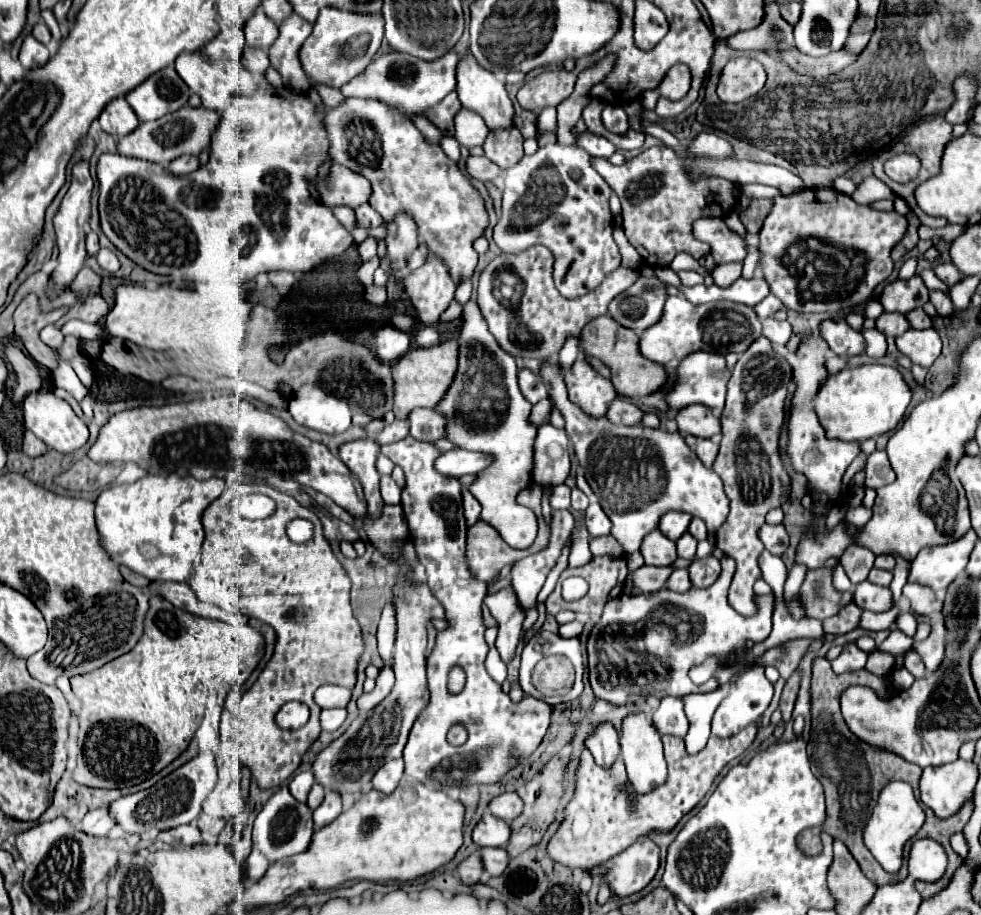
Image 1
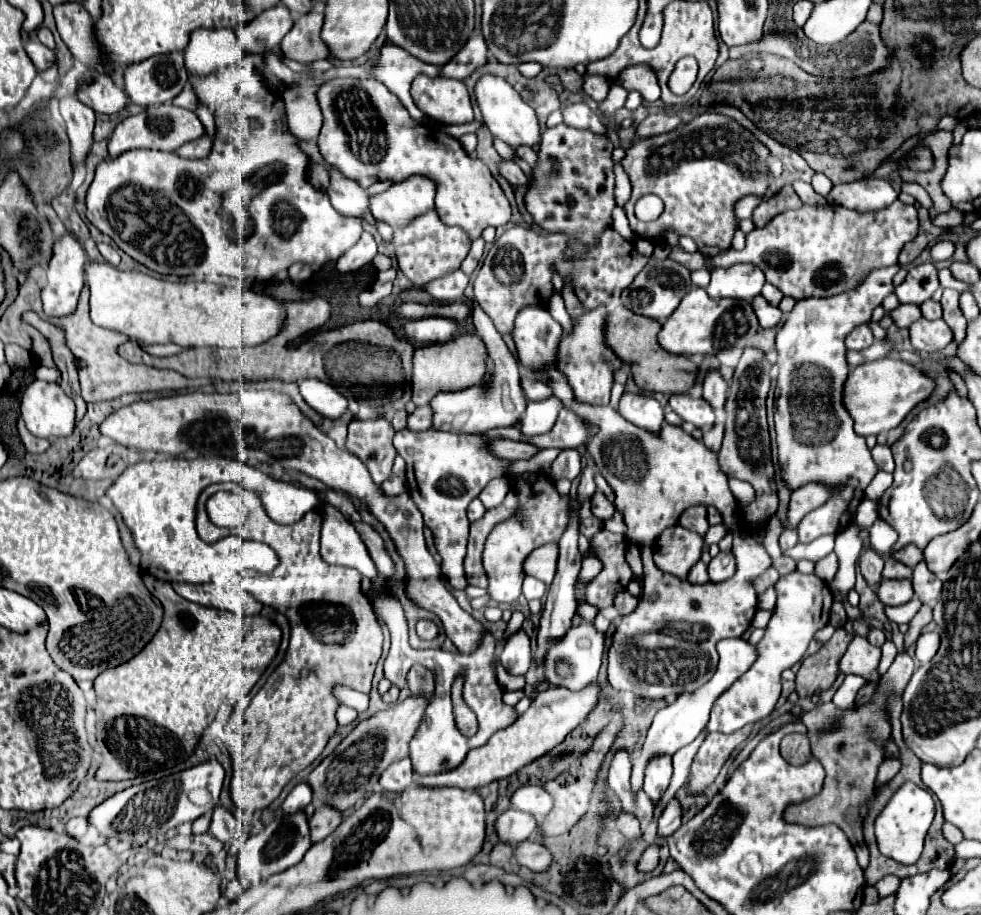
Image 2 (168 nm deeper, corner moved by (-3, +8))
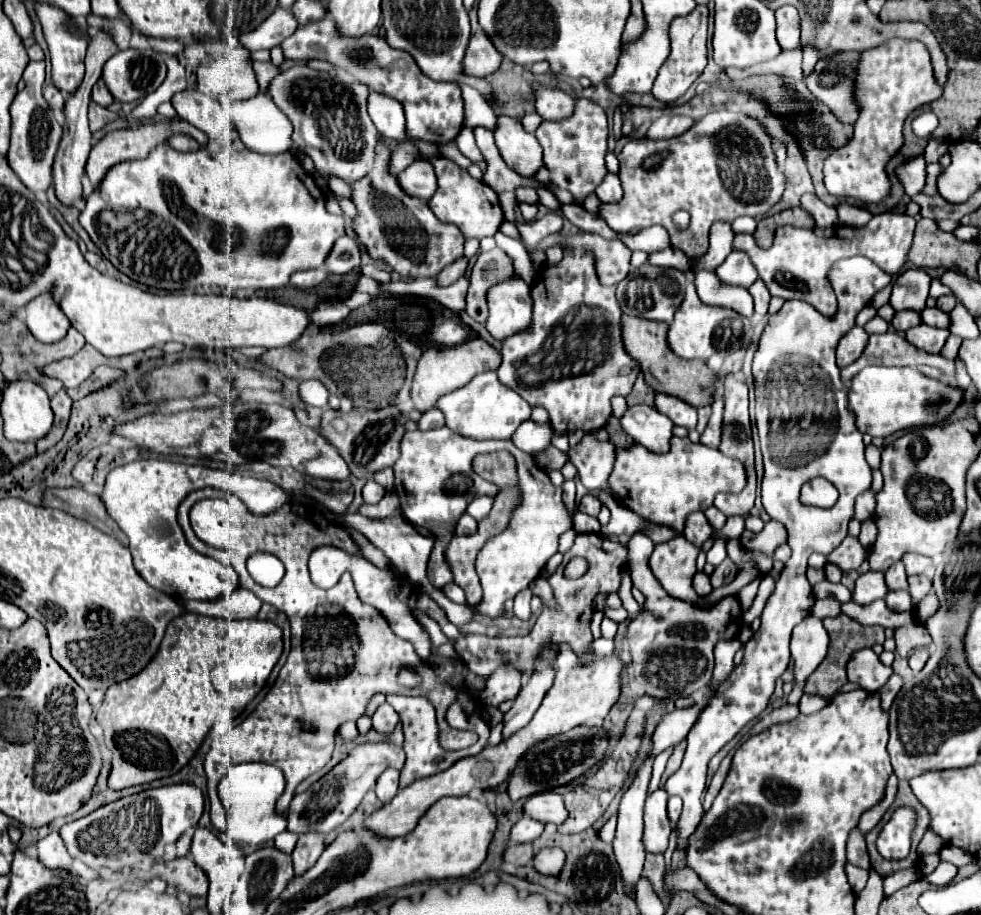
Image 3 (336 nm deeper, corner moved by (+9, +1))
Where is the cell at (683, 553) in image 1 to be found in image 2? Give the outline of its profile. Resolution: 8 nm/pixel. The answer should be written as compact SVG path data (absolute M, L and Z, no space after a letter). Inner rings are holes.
M719 524L719 526L711 526L709 528L709 532L705 534L705 546L709 546L709 544L717 544L725 534L727 534L727 526L725 524Z

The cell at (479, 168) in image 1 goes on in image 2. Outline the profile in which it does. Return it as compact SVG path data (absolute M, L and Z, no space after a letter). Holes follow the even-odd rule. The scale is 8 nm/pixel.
M503 162L499 170L501 170L501 176L503 176L509 184L515 184L515 186L525 186L525 184L527 184L527 176L523 174L523 170L521 170L517 164L507 164L507 162Z

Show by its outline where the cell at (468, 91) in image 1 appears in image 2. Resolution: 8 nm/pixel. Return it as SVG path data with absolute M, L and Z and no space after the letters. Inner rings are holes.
M483 76L475 86L475 96L477 96L477 104L479 104L481 112L483 112L483 122L491 130L491 134L495 138L503 140L511 148L539 146L541 130L539 130L535 110L527 102L523 102L523 98L513 90L513 86L509 82L505 82L503 78Z

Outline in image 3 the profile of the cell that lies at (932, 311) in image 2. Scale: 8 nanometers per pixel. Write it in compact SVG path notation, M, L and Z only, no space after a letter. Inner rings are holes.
M925 307L925 309L921 311L921 321L923 321L925 325L931 325L931 327L949 327L949 315L943 313L943 311L937 309L937 307L933 307L933 309Z

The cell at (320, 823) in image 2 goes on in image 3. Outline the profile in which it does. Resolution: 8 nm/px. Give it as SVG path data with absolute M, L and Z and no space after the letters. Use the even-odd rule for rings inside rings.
M303 833L291 853L295 873L301 875L301 871L307 871L323 849L325 849L325 837L321 833Z

